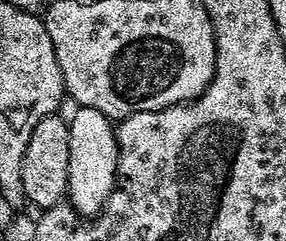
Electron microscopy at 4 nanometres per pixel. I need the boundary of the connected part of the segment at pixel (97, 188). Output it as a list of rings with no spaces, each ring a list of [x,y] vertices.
[[[93,109],[80,111],[76,122],[73,120],[68,130],[70,131],[70,175],[66,197],[81,217],[85,219],[95,217],[116,185],[116,155],[120,153],[120,149],[116,146],[116,131],[109,117]]]

